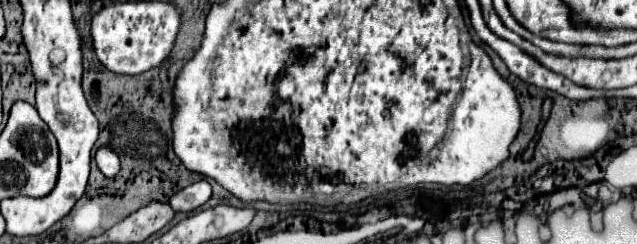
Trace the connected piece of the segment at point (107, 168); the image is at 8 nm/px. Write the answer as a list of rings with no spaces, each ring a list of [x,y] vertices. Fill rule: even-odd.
[[[101,146],[95,154],[97,166],[105,176],[115,176],[119,172],[119,156],[115,152],[111,152],[111,148]]]

